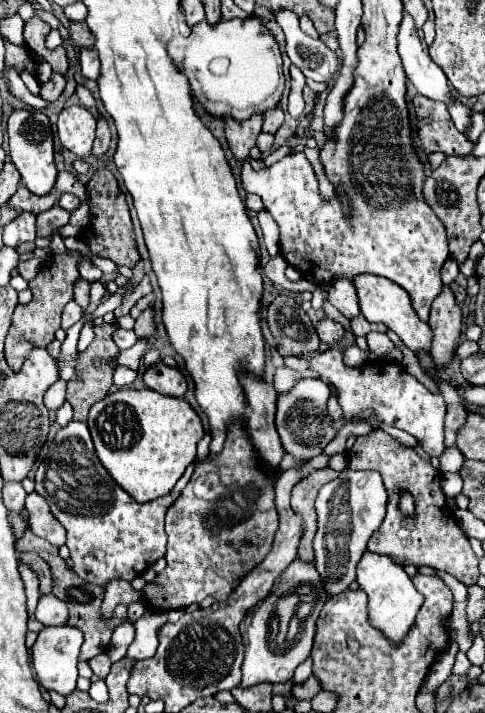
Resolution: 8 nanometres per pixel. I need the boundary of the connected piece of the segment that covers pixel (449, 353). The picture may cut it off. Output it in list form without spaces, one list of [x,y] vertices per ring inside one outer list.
[[[443,286],[441,294],[433,300],[429,326],[433,332],[431,356],[437,366],[447,366],[453,358],[453,352],[459,342],[459,334],[463,328],[463,314],[455,302],[451,286]]]

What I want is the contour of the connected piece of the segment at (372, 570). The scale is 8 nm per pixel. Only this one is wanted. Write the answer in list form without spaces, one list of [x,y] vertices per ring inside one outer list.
[[[365,552],[357,566],[357,582],[369,596],[369,624],[377,628],[391,644],[401,644],[415,624],[415,618],[423,606],[423,596],[417,592],[413,580],[407,576],[403,566],[381,554]]]

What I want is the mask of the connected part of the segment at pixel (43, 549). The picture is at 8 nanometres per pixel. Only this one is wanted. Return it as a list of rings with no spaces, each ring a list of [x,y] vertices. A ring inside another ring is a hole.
[[[23,508],[21,512],[21,518],[25,520],[25,532],[23,532],[23,536],[17,540],[17,552],[19,554],[23,554],[23,552],[35,552],[35,554],[39,554],[47,564],[49,564],[49,568],[51,568],[51,578],[53,578],[53,596],[57,596],[59,600],[63,600],[63,602],[67,602],[67,606],[69,606],[69,626],[75,626],[75,628],[79,628],[81,632],[83,632],[83,646],[81,646],[81,656],[79,656],[79,660],[83,660],[83,662],[87,662],[87,660],[91,660],[93,656],[97,656],[97,654],[101,654],[101,652],[105,652],[107,648],[109,648],[109,642],[111,642],[111,636],[113,636],[113,630],[119,626],[119,624],[123,624],[125,620],[127,620],[127,606],[117,606],[115,608],[115,614],[113,614],[113,618],[111,620],[103,620],[101,618],[101,612],[99,612],[99,608],[101,608],[101,600],[103,600],[103,588],[101,586],[97,586],[97,584],[91,584],[91,582],[85,582],[85,580],[81,580],[81,578],[77,578],[77,574],[65,564],[65,560],[59,556],[59,550],[55,548],[55,546],[51,546],[49,542],[45,542],[43,538],[39,538],[39,536],[35,536],[33,534],[33,530],[31,530],[31,526],[29,526],[29,516],[27,516],[27,510]]]

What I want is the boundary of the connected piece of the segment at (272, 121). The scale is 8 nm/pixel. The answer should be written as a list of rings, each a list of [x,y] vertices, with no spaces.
[[[277,108],[277,110],[269,110],[269,114],[265,114],[265,122],[263,122],[263,132],[269,132],[269,134],[275,134],[281,126],[283,126],[283,110]]]

